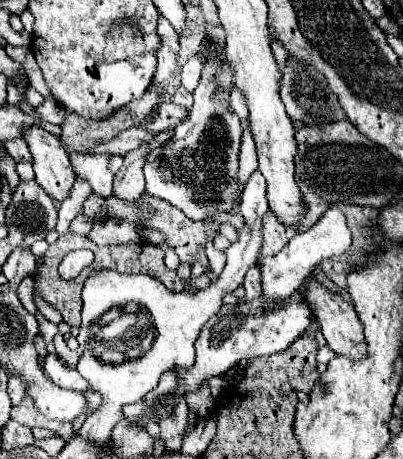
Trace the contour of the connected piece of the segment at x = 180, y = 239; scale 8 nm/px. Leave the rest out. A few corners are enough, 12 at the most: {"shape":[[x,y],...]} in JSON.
{"shape":[[150,194],[140,206],[154,210],[144,222],[162,232],[180,262],[194,264],[220,224],[194,222],[178,208]]}

